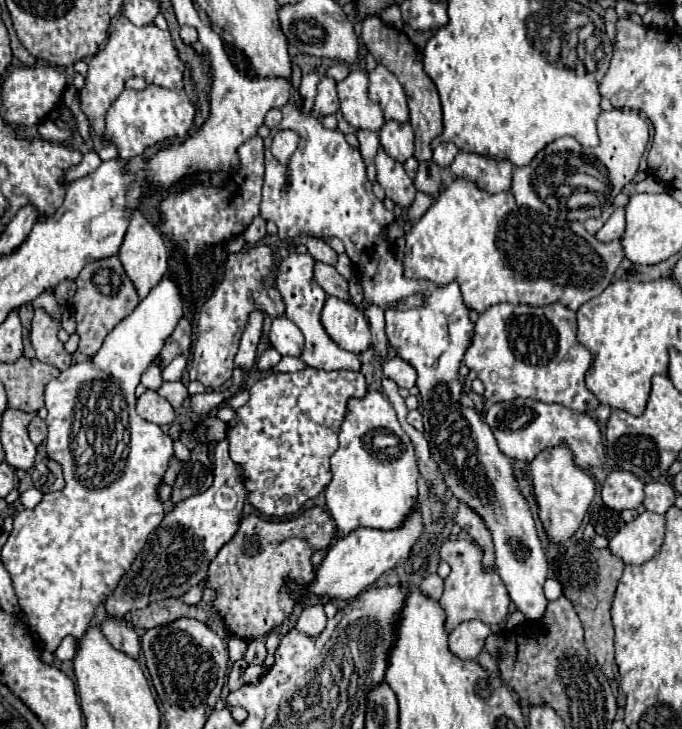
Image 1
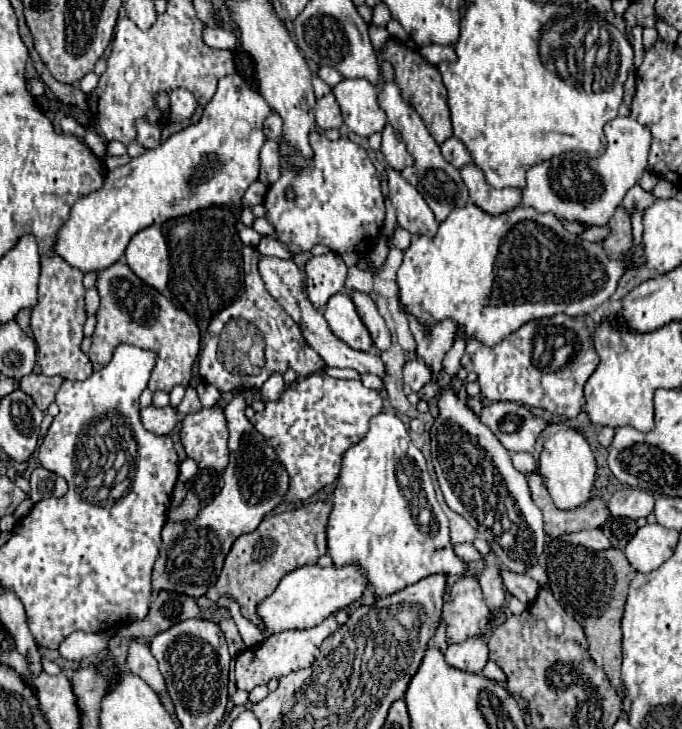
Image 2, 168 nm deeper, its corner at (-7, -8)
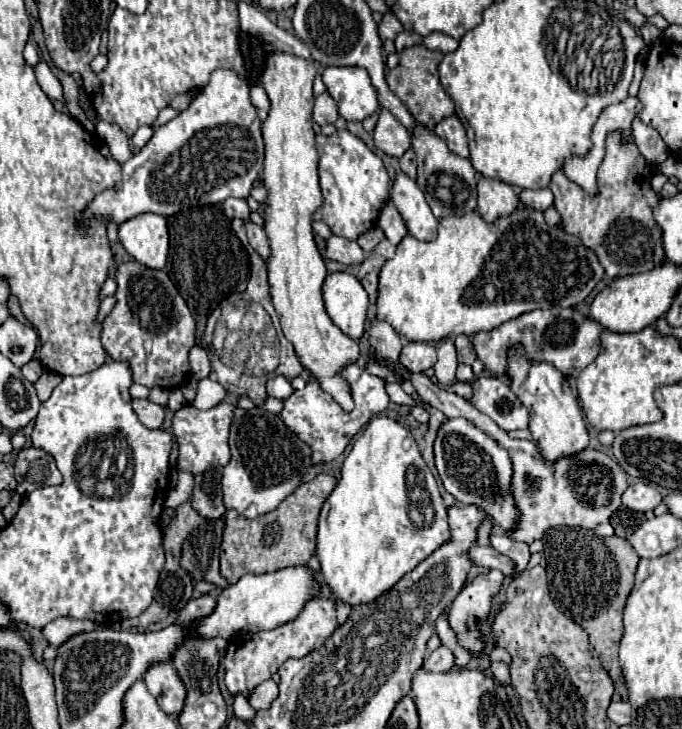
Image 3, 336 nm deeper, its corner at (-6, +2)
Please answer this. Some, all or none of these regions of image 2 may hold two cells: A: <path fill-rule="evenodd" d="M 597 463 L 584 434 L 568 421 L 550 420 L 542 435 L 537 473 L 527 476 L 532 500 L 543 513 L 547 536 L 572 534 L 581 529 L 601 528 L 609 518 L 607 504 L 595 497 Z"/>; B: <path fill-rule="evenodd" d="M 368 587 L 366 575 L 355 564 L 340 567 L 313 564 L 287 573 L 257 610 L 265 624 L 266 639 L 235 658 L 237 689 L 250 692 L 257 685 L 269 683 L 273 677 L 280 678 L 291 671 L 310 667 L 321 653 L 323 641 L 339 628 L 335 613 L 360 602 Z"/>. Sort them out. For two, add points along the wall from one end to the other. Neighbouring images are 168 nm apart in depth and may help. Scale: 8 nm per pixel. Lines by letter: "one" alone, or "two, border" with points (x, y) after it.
A: two, border (537, 471), (542, 478), (551, 501), (562, 510), (571, 510), (582, 506), (594, 496)
B: two, border (334, 616), (328, 616), (309, 628), (290, 628), (265, 636)

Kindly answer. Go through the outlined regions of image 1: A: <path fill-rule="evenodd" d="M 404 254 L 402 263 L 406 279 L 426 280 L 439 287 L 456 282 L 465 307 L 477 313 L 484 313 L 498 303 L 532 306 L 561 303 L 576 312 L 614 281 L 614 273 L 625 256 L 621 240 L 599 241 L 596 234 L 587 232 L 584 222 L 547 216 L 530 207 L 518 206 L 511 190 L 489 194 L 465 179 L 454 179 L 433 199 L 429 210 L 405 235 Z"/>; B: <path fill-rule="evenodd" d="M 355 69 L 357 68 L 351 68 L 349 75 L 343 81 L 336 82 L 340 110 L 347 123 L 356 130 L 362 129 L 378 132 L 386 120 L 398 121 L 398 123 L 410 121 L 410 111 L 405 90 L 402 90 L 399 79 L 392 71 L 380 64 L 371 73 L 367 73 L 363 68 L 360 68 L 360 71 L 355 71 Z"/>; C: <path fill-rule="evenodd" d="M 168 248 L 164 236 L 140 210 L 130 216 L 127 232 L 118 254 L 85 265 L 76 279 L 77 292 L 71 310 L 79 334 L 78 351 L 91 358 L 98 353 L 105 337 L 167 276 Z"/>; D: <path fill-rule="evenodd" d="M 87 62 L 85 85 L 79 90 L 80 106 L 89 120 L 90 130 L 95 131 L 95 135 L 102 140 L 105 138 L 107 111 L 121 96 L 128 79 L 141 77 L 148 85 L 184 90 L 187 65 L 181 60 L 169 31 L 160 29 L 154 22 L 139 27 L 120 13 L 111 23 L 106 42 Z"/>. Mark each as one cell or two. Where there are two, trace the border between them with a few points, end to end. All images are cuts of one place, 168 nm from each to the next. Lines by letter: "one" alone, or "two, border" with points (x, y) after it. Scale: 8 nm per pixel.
A: one
B: two, border (368, 73), (367, 95), (380, 107), (385, 120)
C: two, border (118, 254), (117, 256), (126, 275), (142, 299)
D: one

